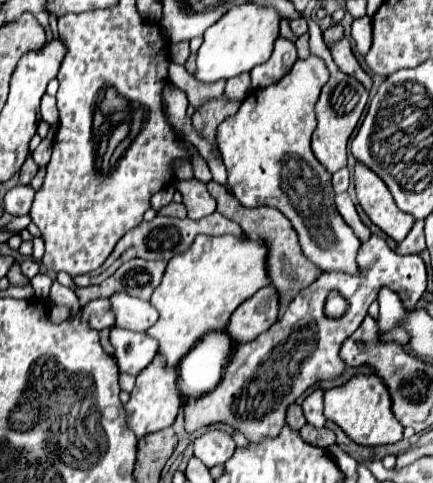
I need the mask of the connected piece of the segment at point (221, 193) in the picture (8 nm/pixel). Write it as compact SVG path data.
M209 182L207 184L209 194L215 198L217 202L217 212L223 214L225 218L237 222L245 234L249 234L251 238L259 238L265 240L269 246L269 258L267 258L267 268L269 268L269 276L271 276L271 284L279 290L281 296L281 312L289 306L289 302L303 290L307 288L311 282L315 282L321 274L321 268L317 268L311 260L305 258L305 254L301 252L297 234L293 230L293 226L289 224L289 220L277 212L275 208L269 206L259 206L259 208L245 208L239 204L239 200L235 196L231 196L223 186L219 186L217 182Z

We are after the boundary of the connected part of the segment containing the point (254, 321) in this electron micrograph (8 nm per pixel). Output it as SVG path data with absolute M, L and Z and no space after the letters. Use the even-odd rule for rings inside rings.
M273 286L261 288L257 296L251 296L237 308L231 316L231 322L227 326L227 334L233 338L235 344L249 342L257 338L261 332L271 328L279 316L279 296Z

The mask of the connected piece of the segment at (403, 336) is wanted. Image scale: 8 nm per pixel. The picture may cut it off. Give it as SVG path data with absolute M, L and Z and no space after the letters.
M397 328L393 331L380 334L381 340L385 342L394 341L397 342L398 344L401 344L402 346L408 343L409 338L410 338L409 334L401 328Z

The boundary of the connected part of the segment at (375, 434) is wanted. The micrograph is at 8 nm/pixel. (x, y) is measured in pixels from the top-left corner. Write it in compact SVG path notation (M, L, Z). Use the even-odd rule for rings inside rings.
M355 376L345 386L333 388L323 394L323 414L327 420L335 422L353 442L361 446L381 446L393 444L403 438L403 426L391 412L391 398L377 376Z

